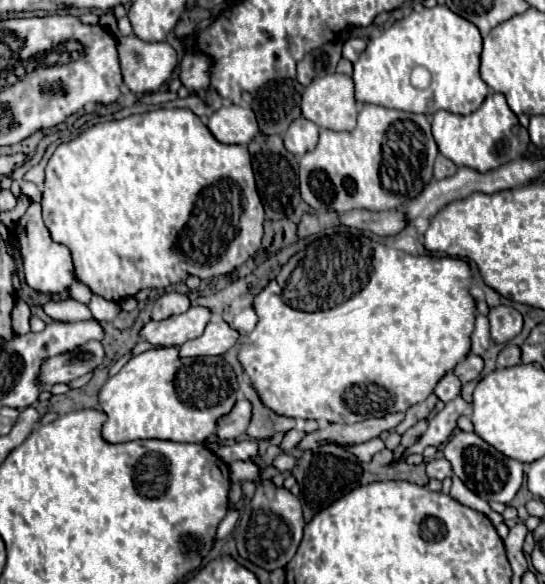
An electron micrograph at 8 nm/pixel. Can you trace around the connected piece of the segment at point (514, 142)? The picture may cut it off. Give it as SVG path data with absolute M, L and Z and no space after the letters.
M491 92L479 110L469 116L451 114L447 110L439 110L433 114L433 136L439 146L439 152L453 160L457 166L475 168L479 172L487 172L507 164L519 156L523 156L529 148L529 132L519 126L517 116L511 112L507 100L499 92Z

